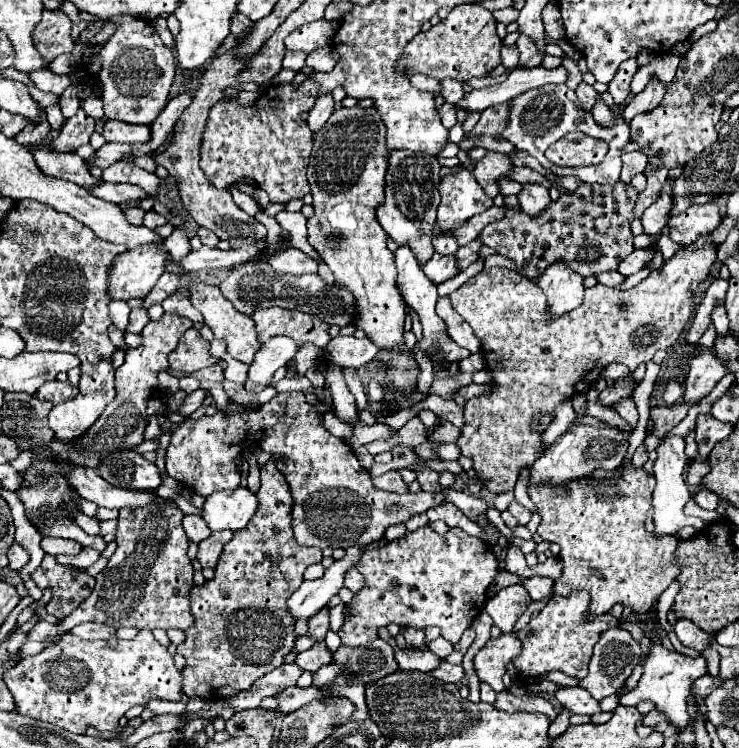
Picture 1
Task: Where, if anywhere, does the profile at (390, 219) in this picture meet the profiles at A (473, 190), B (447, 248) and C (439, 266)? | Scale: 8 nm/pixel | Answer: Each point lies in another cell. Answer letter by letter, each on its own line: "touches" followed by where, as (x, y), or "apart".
A: touches (440, 199)
B: touches (432, 245)
C: touches (427, 260)

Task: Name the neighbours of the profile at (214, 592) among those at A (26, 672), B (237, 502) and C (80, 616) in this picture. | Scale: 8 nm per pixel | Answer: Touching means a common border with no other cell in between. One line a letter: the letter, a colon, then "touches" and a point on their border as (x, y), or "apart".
A: touches (181, 681)
B: touches (252, 516)
C: touches (190, 610)

